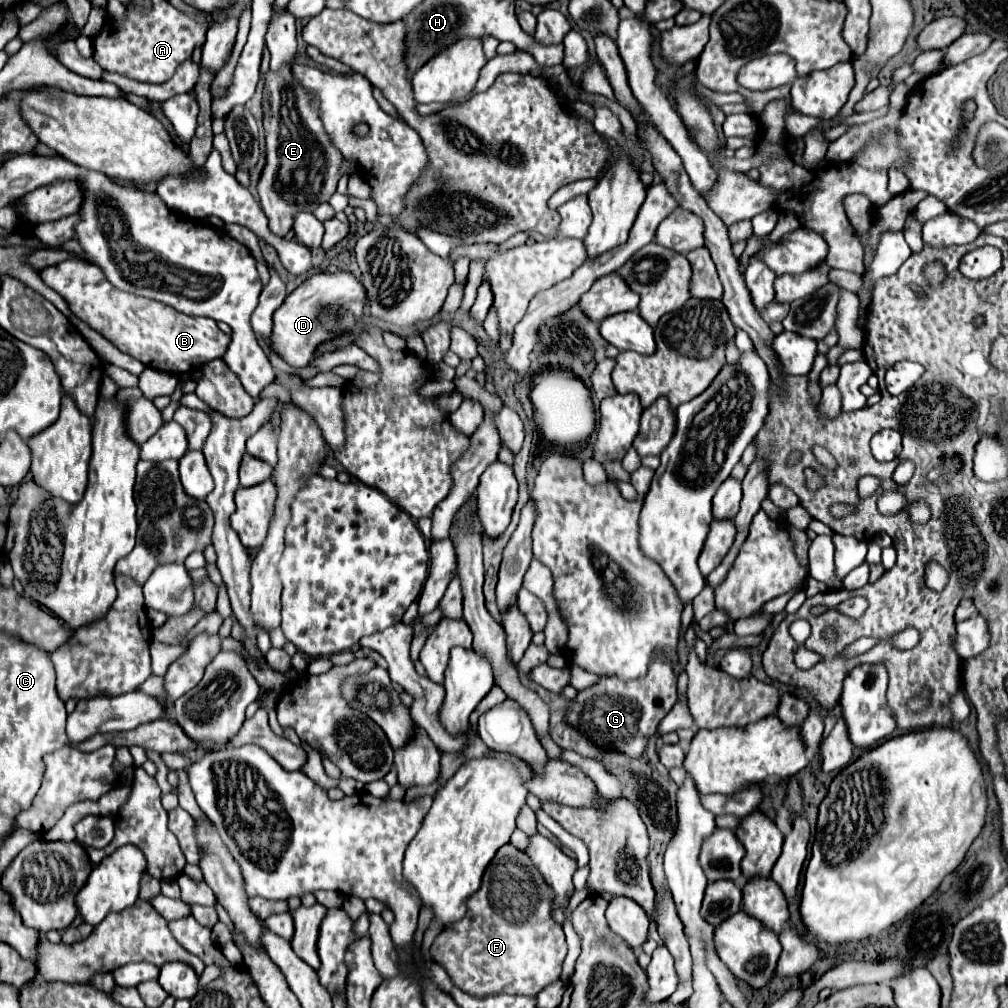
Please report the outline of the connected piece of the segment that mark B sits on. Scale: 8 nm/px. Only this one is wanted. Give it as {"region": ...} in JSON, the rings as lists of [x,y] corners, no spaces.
{"region":[[[64,260],[42,268],[38,274],[44,284],[66,298],[70,310],[80,316],[80,320],[118,346],[118,350],[134,356],[148,368],[164,370],[176,376],[194,372],[206,364],[206,360],[222,358],[230,344],[230,336],[224,334],[214,320],[186,316],[162,302],[120,292],[118,288],[112,288],[108,280],[104,280],[100,268],[92,268],[92,264],[86,264],[86,260]]]}

